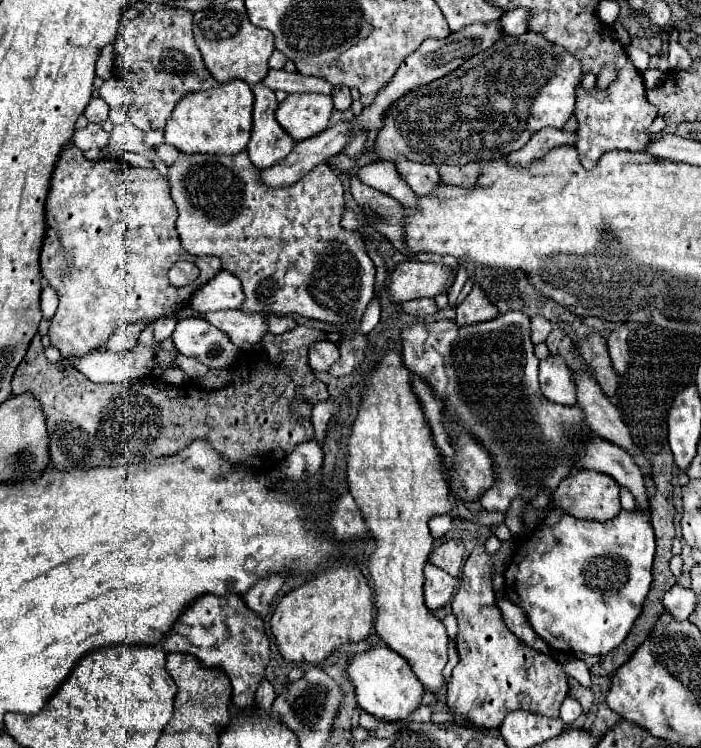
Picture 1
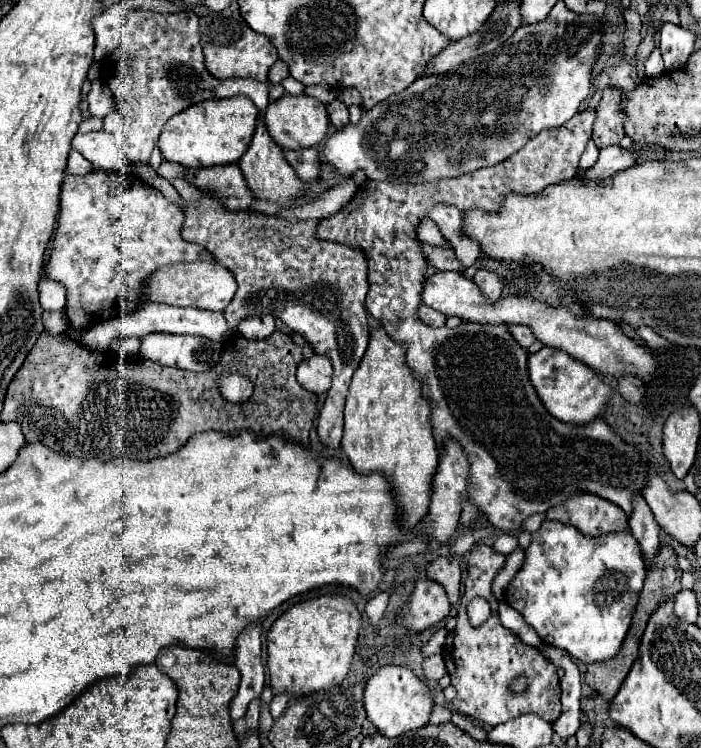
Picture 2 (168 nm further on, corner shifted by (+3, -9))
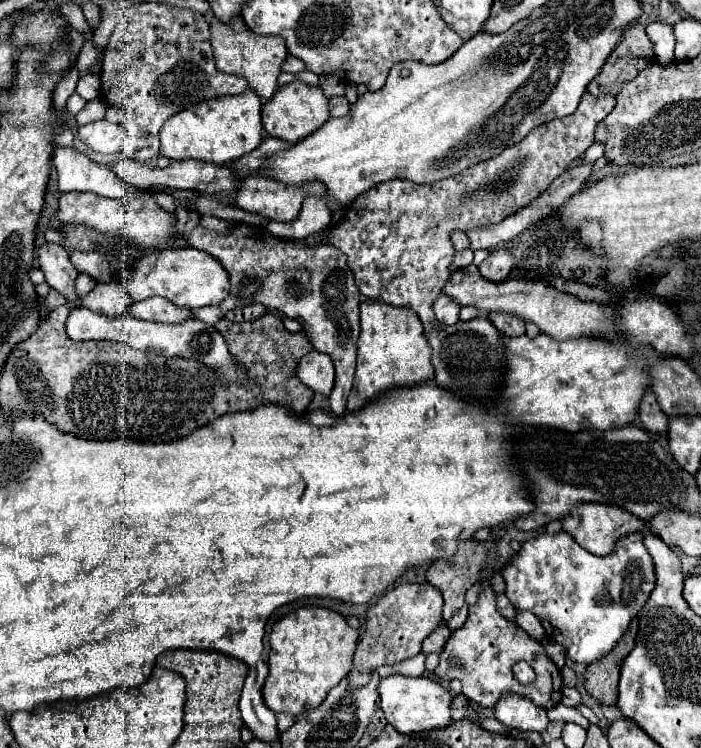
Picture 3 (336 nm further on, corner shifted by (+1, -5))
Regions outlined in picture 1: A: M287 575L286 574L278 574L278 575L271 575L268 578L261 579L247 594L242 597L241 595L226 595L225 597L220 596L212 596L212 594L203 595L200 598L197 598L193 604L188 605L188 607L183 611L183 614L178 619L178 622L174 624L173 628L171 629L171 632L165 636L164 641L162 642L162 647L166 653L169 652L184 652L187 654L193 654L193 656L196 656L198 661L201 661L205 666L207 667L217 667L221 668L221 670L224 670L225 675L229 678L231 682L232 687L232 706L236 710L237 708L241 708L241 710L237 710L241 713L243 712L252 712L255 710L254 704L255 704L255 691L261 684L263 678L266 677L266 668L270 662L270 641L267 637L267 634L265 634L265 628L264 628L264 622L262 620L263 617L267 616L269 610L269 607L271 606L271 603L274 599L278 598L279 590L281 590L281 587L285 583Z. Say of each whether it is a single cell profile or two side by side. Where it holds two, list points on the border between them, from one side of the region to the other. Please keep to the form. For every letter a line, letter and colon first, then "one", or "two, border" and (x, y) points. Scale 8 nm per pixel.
A: two, border (244, 597), (244, 603), (262, 617)

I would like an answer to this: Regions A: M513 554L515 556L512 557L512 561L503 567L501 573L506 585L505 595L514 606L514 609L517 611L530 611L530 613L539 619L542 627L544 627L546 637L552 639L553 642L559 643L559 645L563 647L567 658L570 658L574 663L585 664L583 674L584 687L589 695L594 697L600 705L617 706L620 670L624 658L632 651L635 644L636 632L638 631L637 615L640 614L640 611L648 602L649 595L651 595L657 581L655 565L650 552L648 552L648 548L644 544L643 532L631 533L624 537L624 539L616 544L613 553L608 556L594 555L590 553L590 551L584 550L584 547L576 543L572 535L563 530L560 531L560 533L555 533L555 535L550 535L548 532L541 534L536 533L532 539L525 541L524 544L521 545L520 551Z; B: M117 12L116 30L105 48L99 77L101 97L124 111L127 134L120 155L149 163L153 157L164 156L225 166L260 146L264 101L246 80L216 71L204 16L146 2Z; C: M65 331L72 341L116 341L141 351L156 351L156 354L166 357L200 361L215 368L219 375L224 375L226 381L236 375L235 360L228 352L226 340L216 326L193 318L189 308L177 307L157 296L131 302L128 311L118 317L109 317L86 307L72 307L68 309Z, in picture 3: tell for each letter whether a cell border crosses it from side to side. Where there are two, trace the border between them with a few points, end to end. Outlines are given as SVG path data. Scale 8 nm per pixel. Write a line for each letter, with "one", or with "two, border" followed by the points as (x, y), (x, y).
A: two, border (636, 618), (629, 623), (610, 650), (601, 658), (597, 658), (585, 666)
B: two, border (248, 88), (236, 94), (201, 100), (172, 114), (158, 132), (159, 155)
C: two, border (126, 312), (135, 318), (170, 323), (192, 318)

